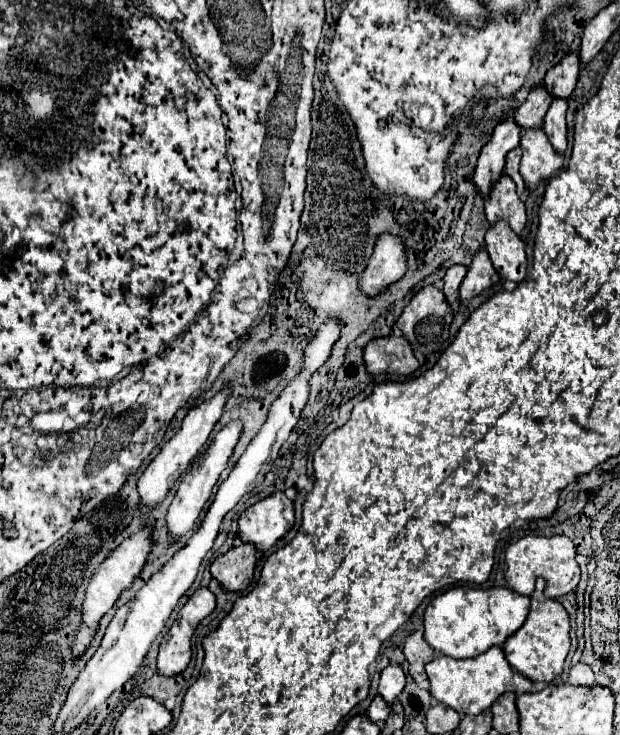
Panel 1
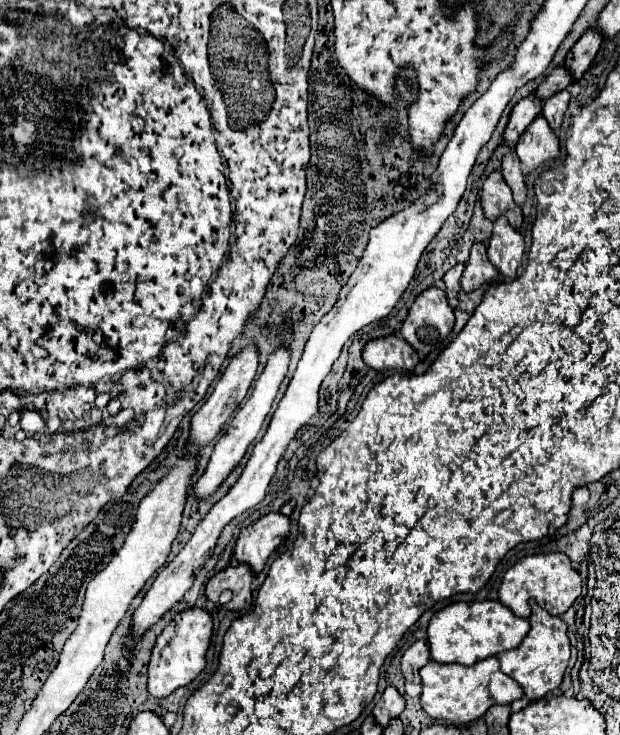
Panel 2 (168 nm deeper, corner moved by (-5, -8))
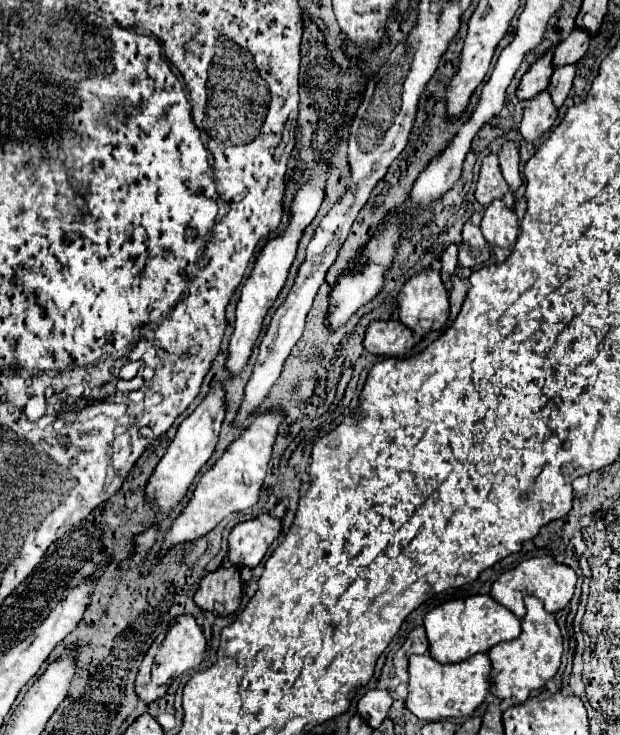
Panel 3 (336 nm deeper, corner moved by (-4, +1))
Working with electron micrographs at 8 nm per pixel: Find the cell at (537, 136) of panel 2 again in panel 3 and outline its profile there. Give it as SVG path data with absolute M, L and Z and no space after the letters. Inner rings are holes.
M542 91L534 99L524 103L524 117L520 123L520 133L526 141L538 141L544 133L550 131L558 117L556 107L552 105L550 93Z

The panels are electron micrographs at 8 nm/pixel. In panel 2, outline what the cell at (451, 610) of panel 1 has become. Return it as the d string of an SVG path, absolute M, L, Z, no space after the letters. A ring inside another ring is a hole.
M455 602L439 610L427 628L427 640L431 648L431 658L441 664L461 664L471 666L489 656L497 656L505 650L513 650L529 632L529 622L513 616L509 608L493 602Z

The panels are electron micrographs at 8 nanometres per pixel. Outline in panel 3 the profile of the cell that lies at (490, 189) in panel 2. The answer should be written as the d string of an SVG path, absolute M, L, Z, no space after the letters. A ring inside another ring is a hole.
M496 155L484 157L474 195L476 195L478 203L484 207L488 207L494 199L502 199L510 209L514 209L514 193L510 191L508 183L504 181L504 177L500 173Z

